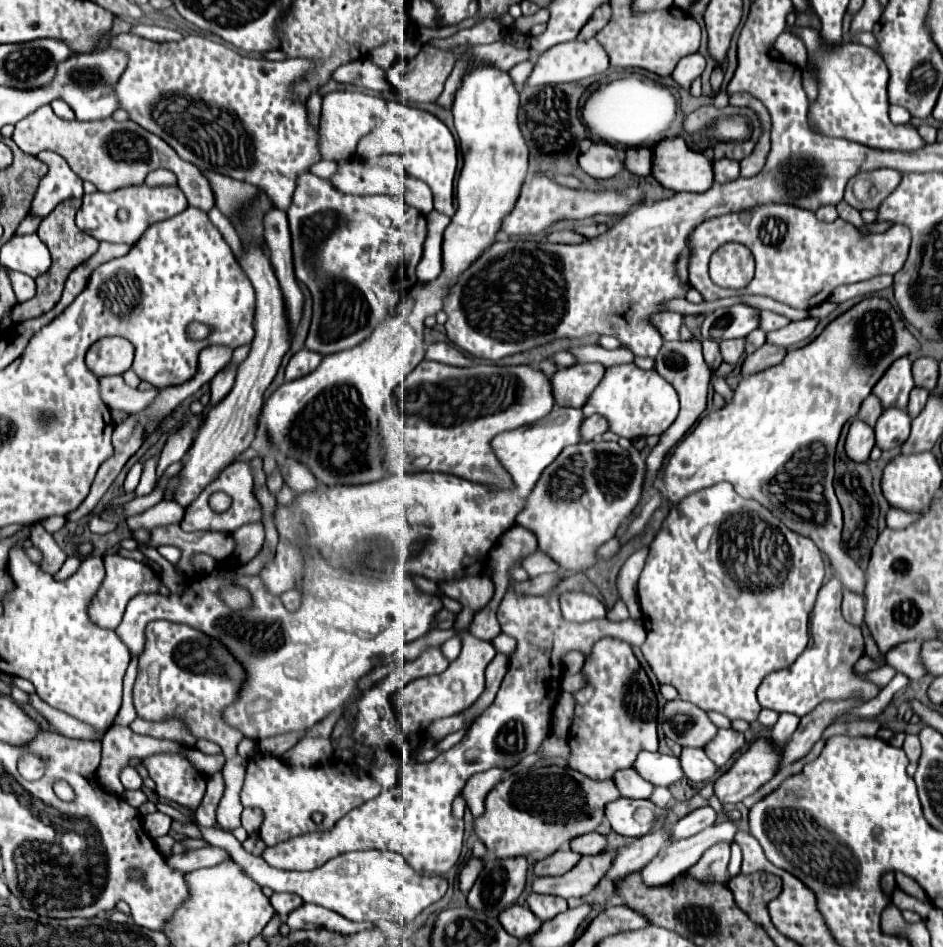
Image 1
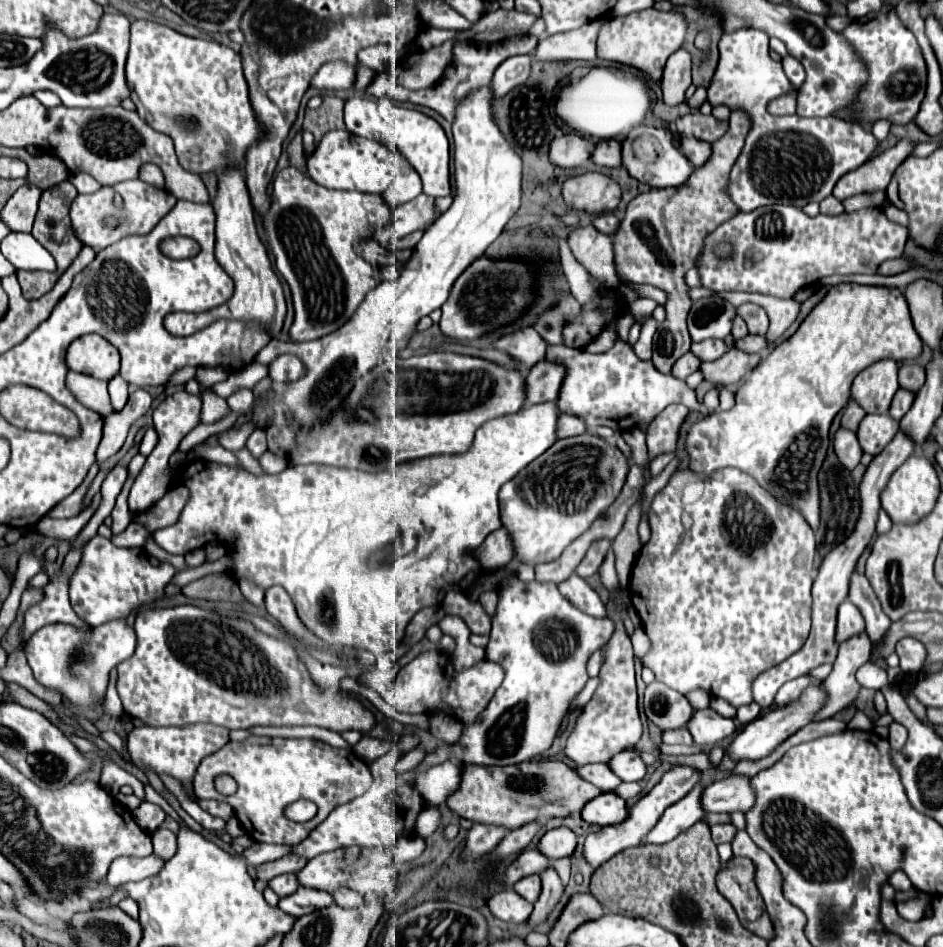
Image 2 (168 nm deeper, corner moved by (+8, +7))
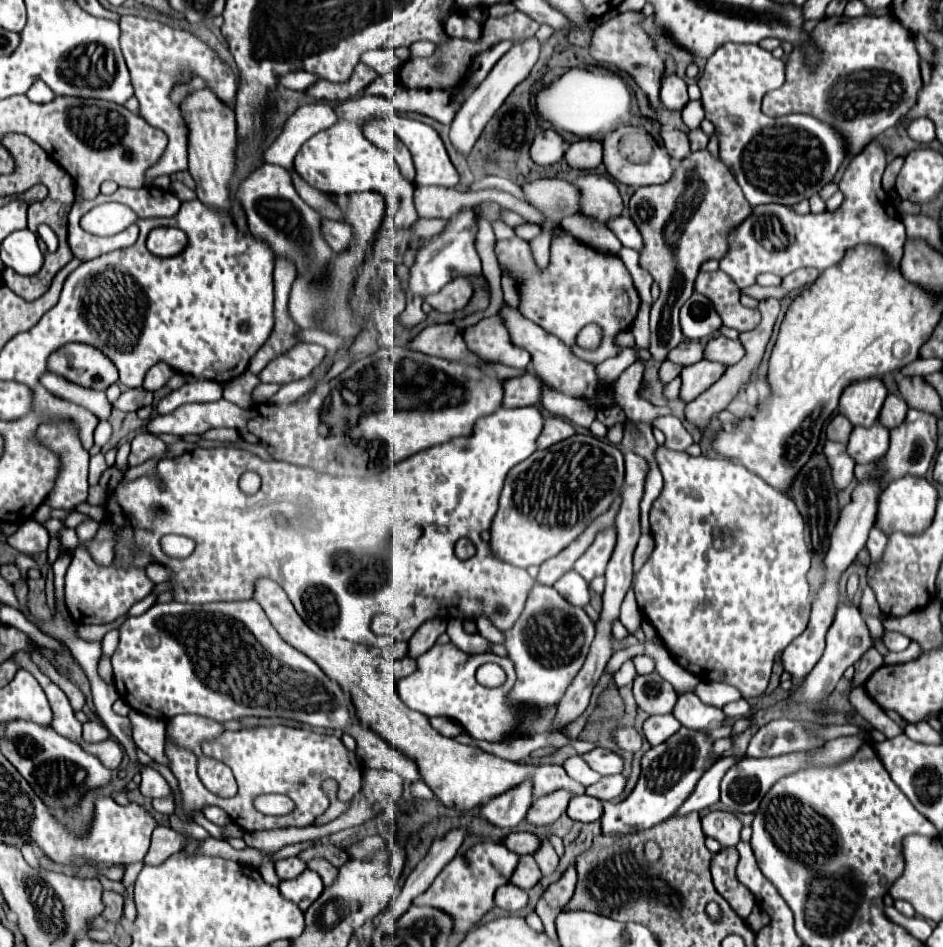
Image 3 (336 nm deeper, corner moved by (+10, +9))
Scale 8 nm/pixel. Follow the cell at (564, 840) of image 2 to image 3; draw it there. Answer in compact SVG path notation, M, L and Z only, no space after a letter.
M512 832L504 838L504 844L508 846L508 850L522 856L522 854L534 854L540 848L542 840L530 832Z

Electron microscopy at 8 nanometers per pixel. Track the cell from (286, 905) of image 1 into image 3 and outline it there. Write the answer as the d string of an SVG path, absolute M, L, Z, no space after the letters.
M294 856L294 858L286 858L286 860L278 860L274 864L274 868L276 868L276 874L280 880L294 880L306 870L306 864Z

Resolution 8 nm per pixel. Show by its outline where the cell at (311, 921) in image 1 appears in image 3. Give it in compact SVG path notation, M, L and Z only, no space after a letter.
M306 868L300 878L294 878L292 882L280 882L278 890L286 900L294 902L304 912L322 894L324 884L316 872Z

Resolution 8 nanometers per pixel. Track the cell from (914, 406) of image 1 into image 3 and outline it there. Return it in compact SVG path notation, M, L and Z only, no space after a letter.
M890 394L890 396L888 396L888 402L884 402L884 410L880 412L880 418L878 418L878 420L880 420L886 428L894 428L894 426L898 426L900 422L904 422L906 412L908 412L908 404L906 404L900 396Z

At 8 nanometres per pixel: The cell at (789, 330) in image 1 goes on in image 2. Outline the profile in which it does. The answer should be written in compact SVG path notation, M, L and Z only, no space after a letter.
M744 336L742 340L734 340L734 346L744 352L760 352L766 346L764 336Z

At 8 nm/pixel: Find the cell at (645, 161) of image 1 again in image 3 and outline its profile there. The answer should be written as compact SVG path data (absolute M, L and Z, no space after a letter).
M578 140L568 148L566 162L578 170L594 170L602 164L604 150L598 140Z

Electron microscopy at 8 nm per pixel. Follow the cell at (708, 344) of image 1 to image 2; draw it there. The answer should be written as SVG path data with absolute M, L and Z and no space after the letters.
M688 352L688 354L684 354L682 358L676 360L676 364L674 364L674 368L672 368L672 376L684 380L684 378L690 376L692 372L696 372L698 368L700 368L700 360L698 360L692 352Z

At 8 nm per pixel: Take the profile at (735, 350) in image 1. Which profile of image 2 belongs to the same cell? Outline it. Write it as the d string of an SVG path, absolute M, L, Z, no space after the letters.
M702 340L702 342L694 342L690 350L700 360L716 360L728 350L728 346L724 344L724 340Z

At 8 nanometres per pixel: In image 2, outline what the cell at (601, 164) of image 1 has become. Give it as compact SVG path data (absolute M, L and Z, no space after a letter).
M564 134L552 140L548 148L550 162L560 168L578 168L590 160L590 144L578 134Z

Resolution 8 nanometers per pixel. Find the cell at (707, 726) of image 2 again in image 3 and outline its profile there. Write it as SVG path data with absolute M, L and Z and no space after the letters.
M696 694L678 696L674 716L682 726L686 726L694 732L706 732L716 724L724 724L724 720L726 720L726 714L720 708L700 702L700 698Z

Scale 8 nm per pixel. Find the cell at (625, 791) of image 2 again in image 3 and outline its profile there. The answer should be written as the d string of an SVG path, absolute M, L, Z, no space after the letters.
M618 774L618 776L606 776L600 782L588 786L586 794L596 796L600 800L614 800L624 792L624 788L626 788L626 778Z

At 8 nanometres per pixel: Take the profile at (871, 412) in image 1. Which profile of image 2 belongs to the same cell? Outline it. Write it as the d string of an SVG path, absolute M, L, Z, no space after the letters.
M850 402L848 404L848 408L844 410L844 414L842 414L842 420L840 420L840 426L842 428L846 428L846 430L852 430L852 432L856 432L856 428L858 428L858 424L860 424L860 420L866 416L866 412L856 404L856 402Z

